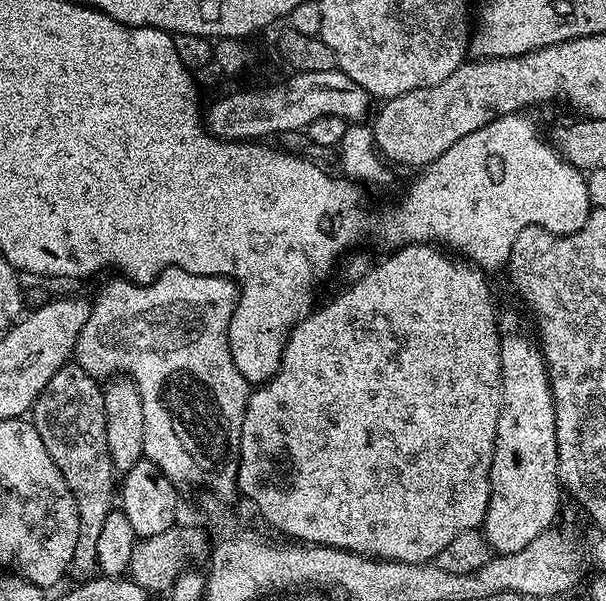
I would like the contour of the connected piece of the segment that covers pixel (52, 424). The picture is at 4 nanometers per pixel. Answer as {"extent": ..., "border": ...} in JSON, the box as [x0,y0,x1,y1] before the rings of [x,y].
{"extent":[30,365,114,581],"border":[[[66,365],[50,377],[50,385],[42,389],[36,399],[36,404],[30,412],[30,420],[34,426],[35,434],[42,437],[42,445],[46,445],[46,453],[58,465],[70,493],[74,497],[74,505],[78,509],[78,542],[74,544],[74,557],[70,575],[73,580],[84,581],[97,570],[98,536],[102,529],[102,521],[114,510],[114,472],[110,453],[106,445],[106,413],[104,412],[104,393],[101,384],[93,375],[86,373],[86,369],[75,365]]]}

